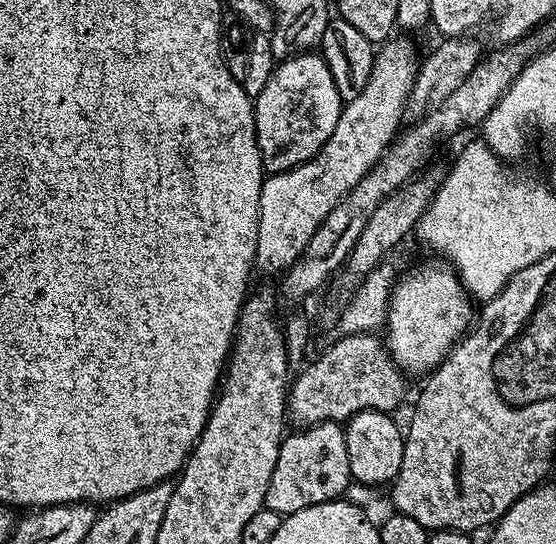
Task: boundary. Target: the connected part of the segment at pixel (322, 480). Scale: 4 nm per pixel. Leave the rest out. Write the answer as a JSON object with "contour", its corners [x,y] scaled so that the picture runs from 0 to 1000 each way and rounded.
{"contour":[[[577,776],[527,794],[531,798],[516,796],[509,803],[504,838],[496,838],[496,860],[489,860],[489,882],[482,882],[478,906],[477,936],[509,949],[613,917],[633,888],[622,792],[610,778]]]}

